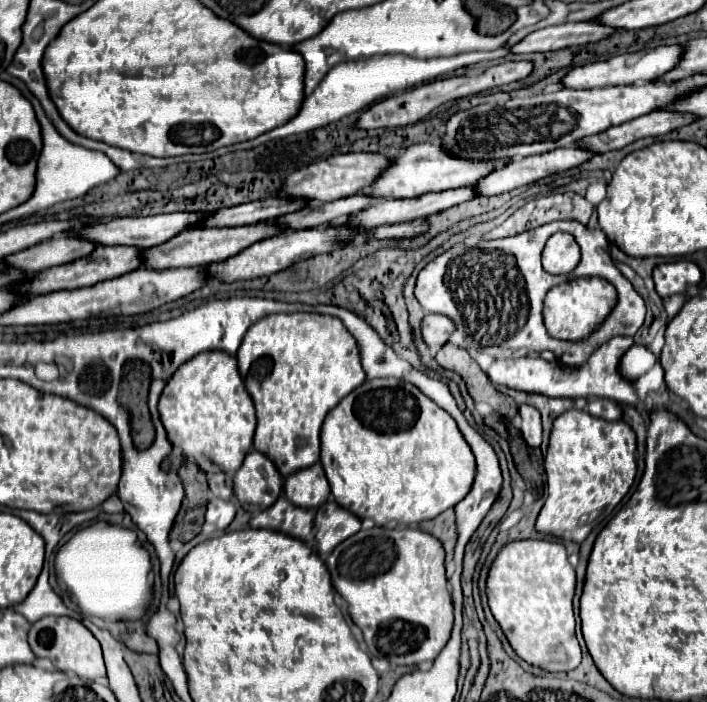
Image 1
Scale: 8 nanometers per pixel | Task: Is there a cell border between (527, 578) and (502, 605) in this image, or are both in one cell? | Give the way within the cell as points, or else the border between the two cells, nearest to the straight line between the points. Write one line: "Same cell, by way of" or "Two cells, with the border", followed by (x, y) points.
Same cell, by way of (517, 590)

